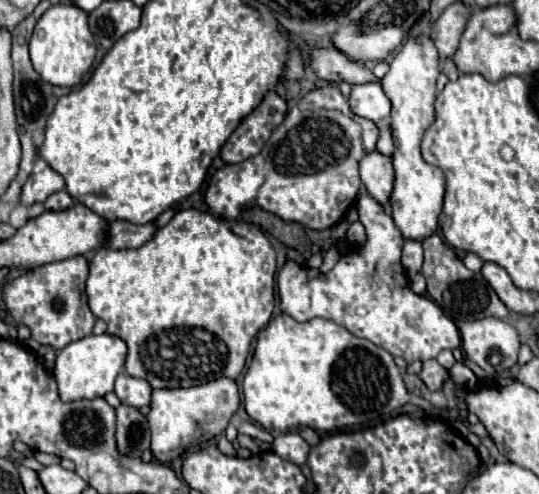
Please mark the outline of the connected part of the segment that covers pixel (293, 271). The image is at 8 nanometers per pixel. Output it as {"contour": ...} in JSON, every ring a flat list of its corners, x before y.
{"contour":[[367,194,358,197,357,210,367,234,367,241,358,254,343,254,335,268,325,274,325,280,317,280,316,291,312,291,308,269,287,260,277,274,281,312,297,322,307,322,315,316,333,320,353,336,371,340,407,362,437,358,441,350,457,348,461,338,455,322,447,318,433,300,426,295,415,294,409,286,406,270,401,264,403,236,393,218,385,214,381,204,375,204,375,200]]}

